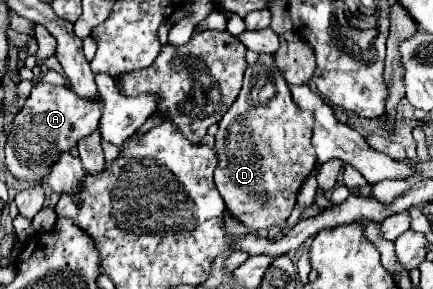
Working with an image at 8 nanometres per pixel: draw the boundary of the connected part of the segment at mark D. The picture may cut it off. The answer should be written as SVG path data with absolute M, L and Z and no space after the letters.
M260 56L256 64L246 68L244 84L236 102L218 122L218 134L216 134L216 146L214 146L218 154L218 166L214 170L214 182L220 196L226 202L228 212L236 216L240 222L244 222L248 228L256 228L256 230L272 228L288 220L296 204L296 194L300 186L312 174L316 166L314 148L310 144L312 124L314 122L310 112L298 112L298 106L294 104L290 96L290 88L286 80L282 80L282 74L278 72L278 68L274 68L272 56Z

